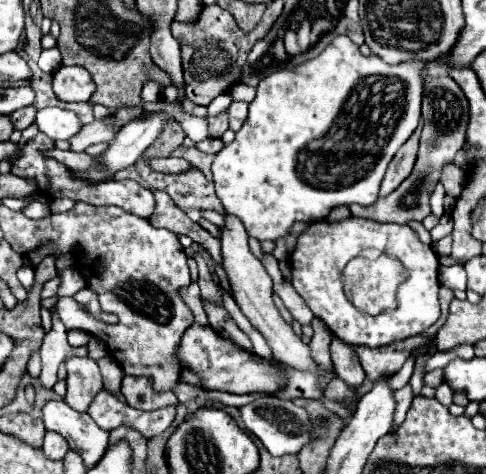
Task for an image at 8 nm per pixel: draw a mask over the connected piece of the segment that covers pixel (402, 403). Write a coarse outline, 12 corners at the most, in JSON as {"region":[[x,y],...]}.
{"region":[[410,384],[400,388],[396,396],[394,426],[402,424],[414,392]]}

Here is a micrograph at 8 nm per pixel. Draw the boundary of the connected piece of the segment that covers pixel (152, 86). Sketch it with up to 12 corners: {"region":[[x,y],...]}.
{"region":[[156,80],[144,84],[140,96],[146,102],[160,100],[160,84]]}

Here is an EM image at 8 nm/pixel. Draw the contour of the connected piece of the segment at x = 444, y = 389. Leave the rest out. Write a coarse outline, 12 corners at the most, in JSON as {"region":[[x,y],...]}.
{"region":[[446,382],[438,386],[436,398],[440,404],[452,404],[452,390]]}

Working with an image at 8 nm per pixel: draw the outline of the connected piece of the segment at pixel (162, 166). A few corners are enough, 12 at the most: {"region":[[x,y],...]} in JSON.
{"region":[[174,156],[150,158],[148,166],[160,172],[184,172],[186,160]]}

